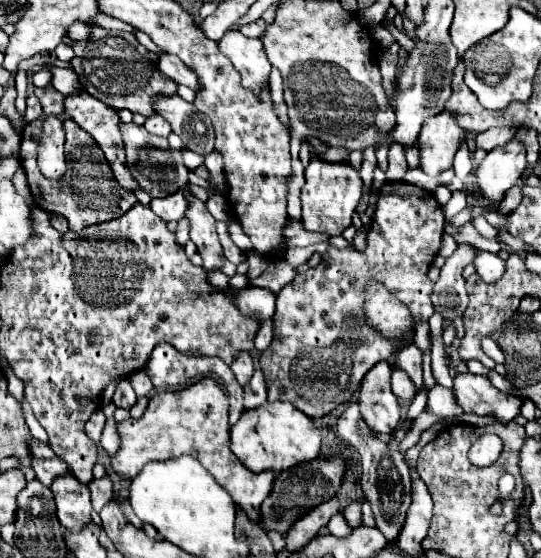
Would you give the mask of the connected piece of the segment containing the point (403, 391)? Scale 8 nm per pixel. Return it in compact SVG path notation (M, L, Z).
M402 370L392 372L392 392L396 394L396 398L402 398L402 400L414 398L414 386L410 386L410 378L406 378Z

